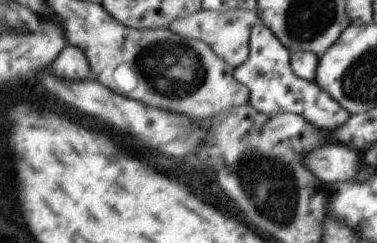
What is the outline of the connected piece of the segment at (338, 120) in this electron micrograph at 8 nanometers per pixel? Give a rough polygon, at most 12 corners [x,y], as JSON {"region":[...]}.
{"region":[[258,18],[232,70],[253,110],[301,114],[317,128],[349,113],[293,74],[290,53]]}

